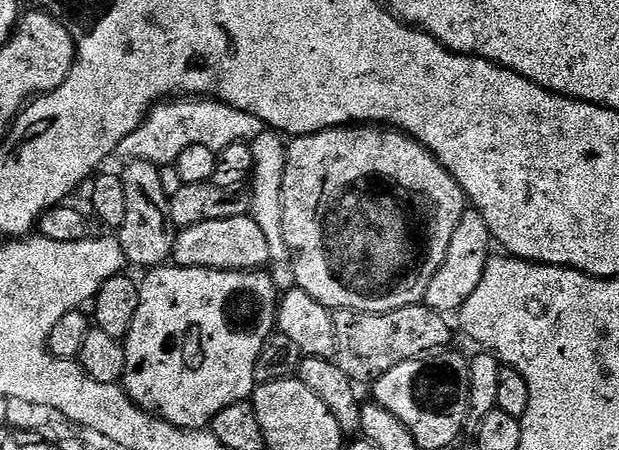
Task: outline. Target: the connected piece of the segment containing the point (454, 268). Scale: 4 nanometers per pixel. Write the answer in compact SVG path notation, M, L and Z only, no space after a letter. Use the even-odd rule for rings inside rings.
M465 209L462 220L458 220L458 228L454 228L454 236L450 236L446 258L442 260L442 266L438 268L438 272L434 272L426 288L423 305L445 316L455 315L462 308L462 304L470 300L474 288L478 288L478 283L482 281L490 257L488 249L491 246L494 246L494 239L486 228L486 220L482 220L478 211Z

